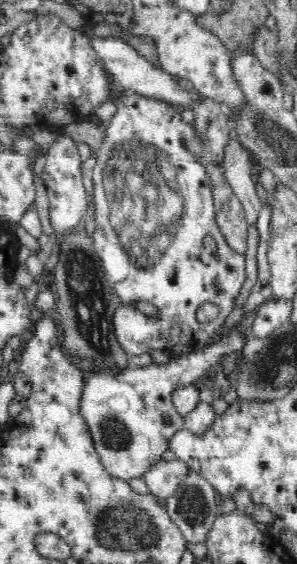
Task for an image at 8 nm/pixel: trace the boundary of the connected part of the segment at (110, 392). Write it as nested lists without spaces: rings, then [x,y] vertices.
[[[249,322],[234,325],[234,327],[226,329],[220,337],[214,337],[212,341],[174,353],[166,365],[152,362],[148,366],[131,366],[120,371],[118,375],[82,371],[84,372],[84,389],[82,389],[80,414],[86,418],[88,428],[92,432],[92,441],[94,441],[96,452],[111,476],[129,482],[134,477],[142,477],[143,473],[162,460],[162,454],[167,451],[168,438],[185,429],[184,417],[180,417],[174,407],[174,391],[178,387],[191,385],[195,378],[209,375],[212,367],[218,367],[222,361],[228,359],[228,355],[240,351],[247,342],[249,332]]]

